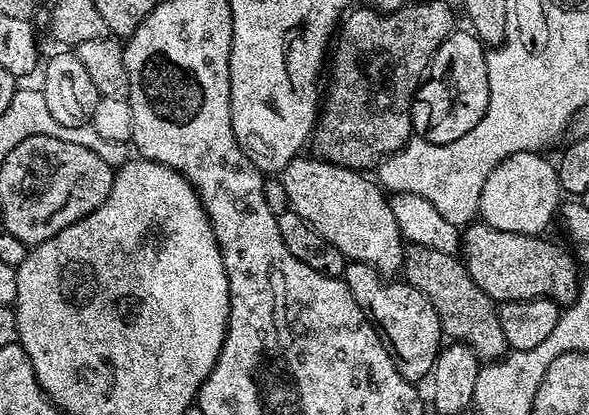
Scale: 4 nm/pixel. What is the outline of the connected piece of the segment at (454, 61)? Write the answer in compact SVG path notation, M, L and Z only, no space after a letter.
M455 30L438 47L430 60L428 75L418 85L410 104L410 117L415 137L429 144L447 144L464 138L488 110L487 49L469 30Z

